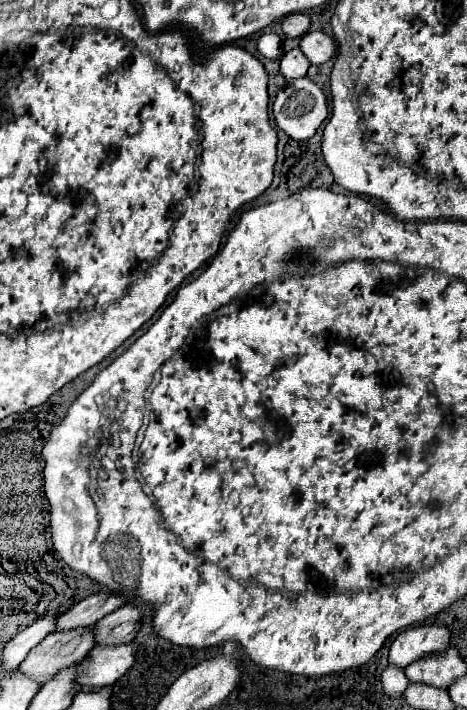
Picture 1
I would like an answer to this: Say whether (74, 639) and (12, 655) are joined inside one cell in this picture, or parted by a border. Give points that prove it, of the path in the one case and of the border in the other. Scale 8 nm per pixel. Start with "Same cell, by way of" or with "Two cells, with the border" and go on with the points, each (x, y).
Two cells, with the border (18, 667), (23, 663), (23, 660), (27, 659), (28, 653), (33, 648), (42, 644), (42, 641), (55, 631)

